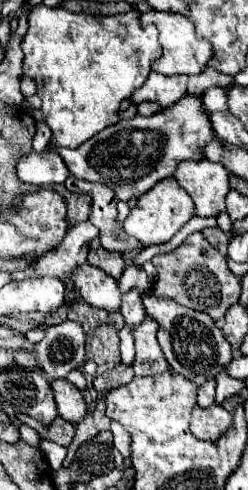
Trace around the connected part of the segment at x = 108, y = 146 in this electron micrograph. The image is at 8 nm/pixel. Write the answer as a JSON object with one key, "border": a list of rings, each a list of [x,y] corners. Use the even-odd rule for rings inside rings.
{"border":[[[191,94],[191,96],[185,96],[179,102],[159,110],[157,114],[151,114],[151,116],[139,116],[137,114],[137,116],[133,116],[129,120],[119,120],[117,124],[109,126],[101,134],[95,134],[93,138],[89,138],[89,142],[83,142],[75,150],[69,150],[69,148],[65,148],[65,150],[49,148],[49,150],[59,152],[63,156],[65,164],[69,166],[69,170],[71,170],[71,174],[75,178],[85,178],[89,182],[101,182],[101,184],[109,186],[117,196],[121,196],[121,200],[131,200],[131,198],[137,198],[137,190],[139,190],[139,196],[143,196],[159,180],[173,176],[173,172],[175,172],[179,162],[205,158],[203,148],[213,140],[215,140],[215,132],[213,132],[209,116],[203,110],[201,96]]]}

